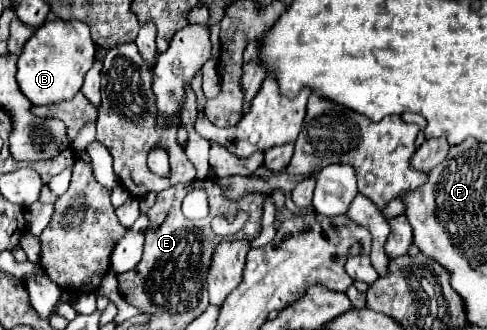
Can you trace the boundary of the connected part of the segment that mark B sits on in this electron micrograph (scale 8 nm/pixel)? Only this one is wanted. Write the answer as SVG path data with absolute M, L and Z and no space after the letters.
M77 19L71 21L47 21L25 43L17 63L17 83L23 95L33 105L49 105L67 101L79 93L85 73L95 61L95 43L89 33L89 25Z

